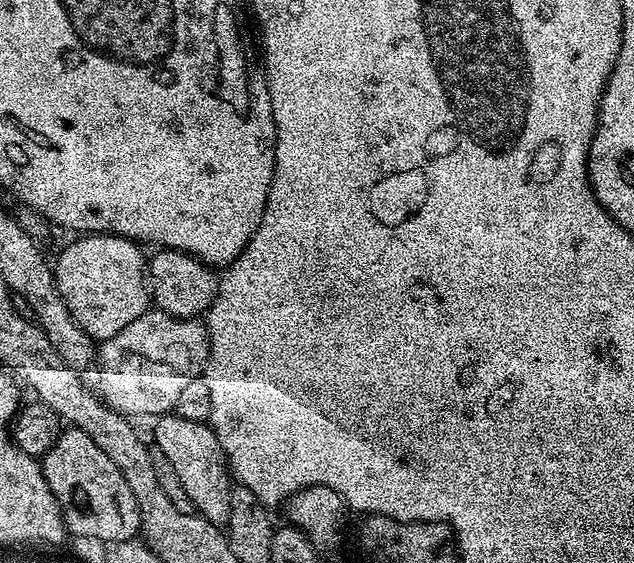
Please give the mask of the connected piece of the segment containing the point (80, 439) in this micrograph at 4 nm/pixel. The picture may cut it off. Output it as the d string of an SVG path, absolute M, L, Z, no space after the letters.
M65 427L42 458L42 467L71 535L73 532L88 540L119 542L131 540L140 532L140 511L134 502L134 494L130 494L130 486L126 486L126 478L122 478L118 466L94 446L94 438L82 430Z

